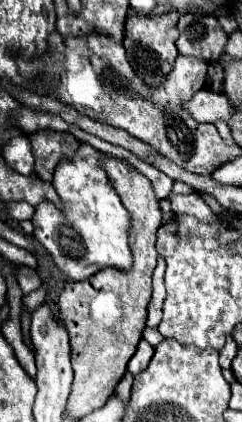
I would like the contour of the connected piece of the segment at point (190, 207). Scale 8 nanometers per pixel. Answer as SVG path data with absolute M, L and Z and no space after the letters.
M170 193L168 201L170 201L174 213L188 213L188 215L198 217L200 221L212 221L214 219L212 209L200 199L198 193L190 193L190 195L174 195L174 193Z

